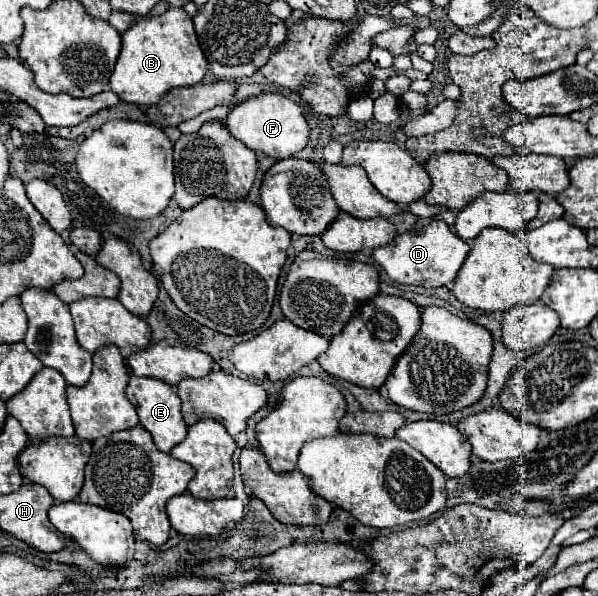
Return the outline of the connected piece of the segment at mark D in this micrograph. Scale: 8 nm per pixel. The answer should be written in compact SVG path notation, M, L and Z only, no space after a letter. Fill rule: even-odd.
M433 219L423 229L397 235L391 243L377 247L373 251L373 257L387 271L387 275L397 283L421 285L421 287L441 287L457 277L457 271L461 269L463 261L467 259L469 249L471 247L461 237L457 237L445 221Z

